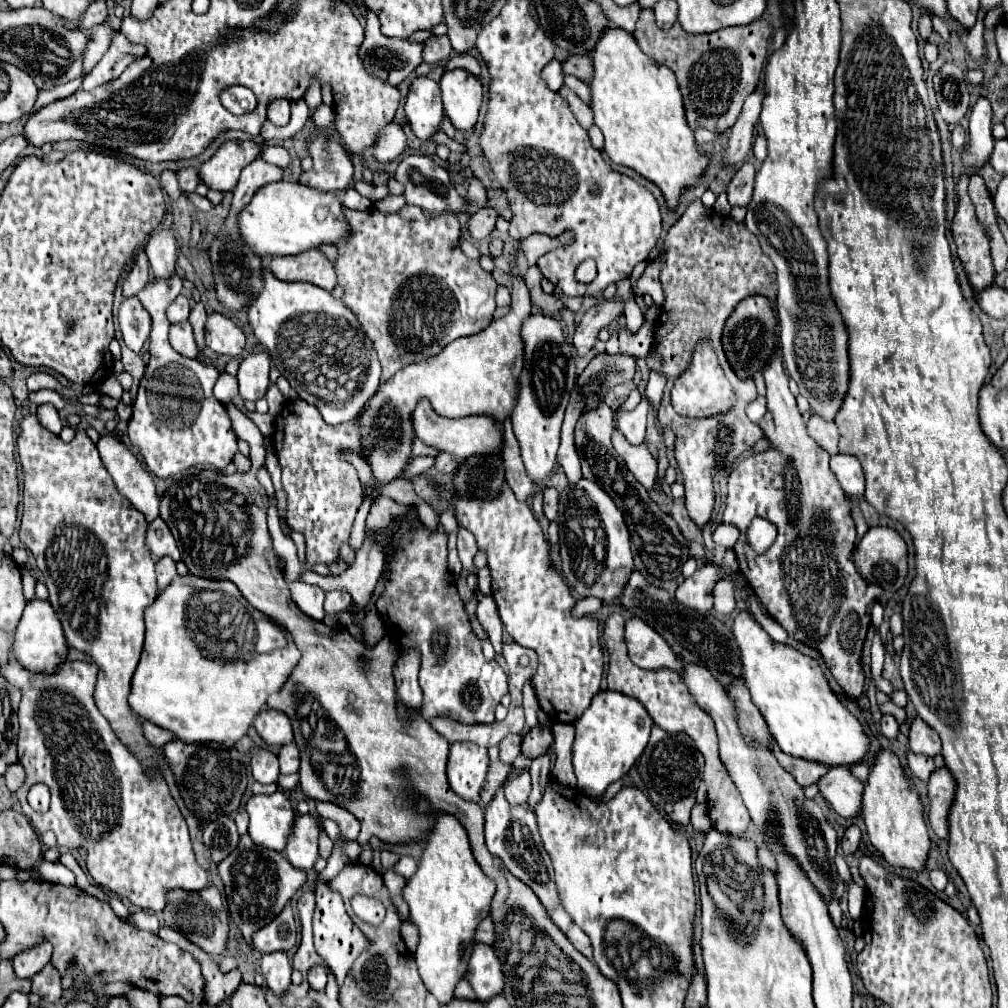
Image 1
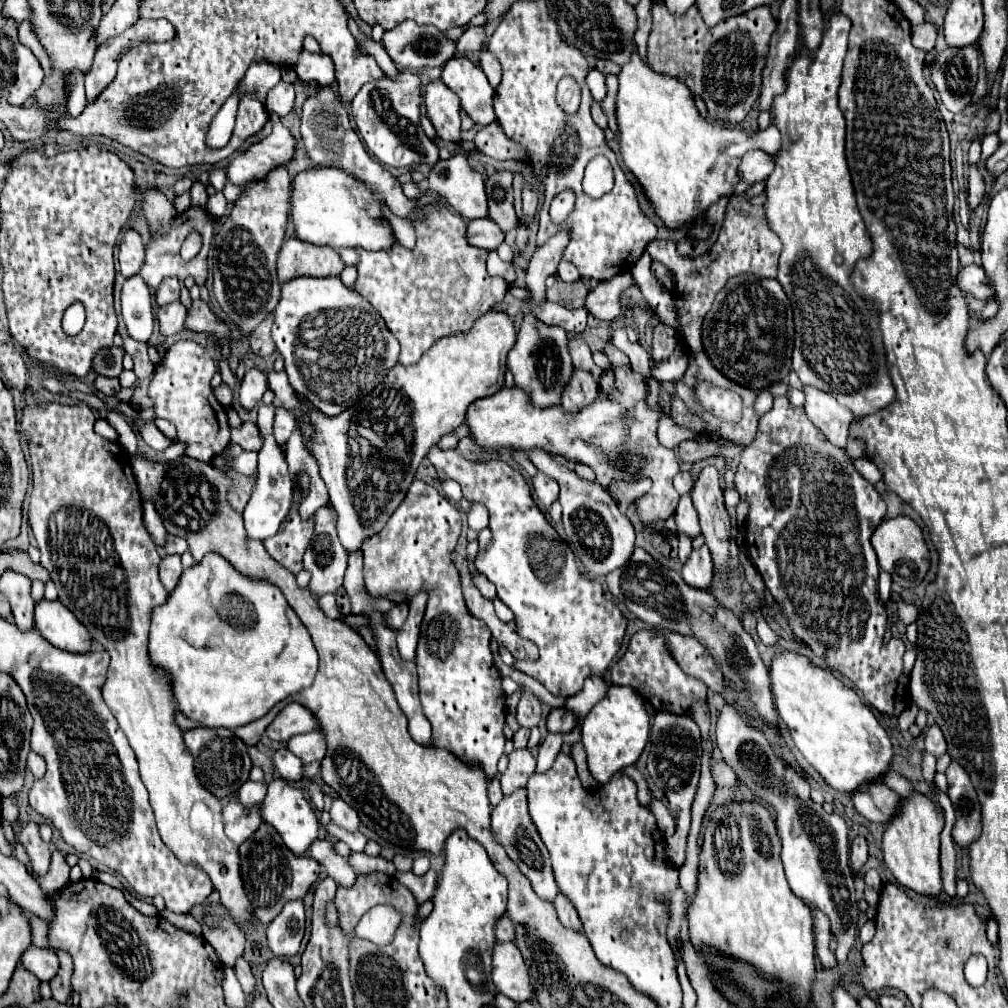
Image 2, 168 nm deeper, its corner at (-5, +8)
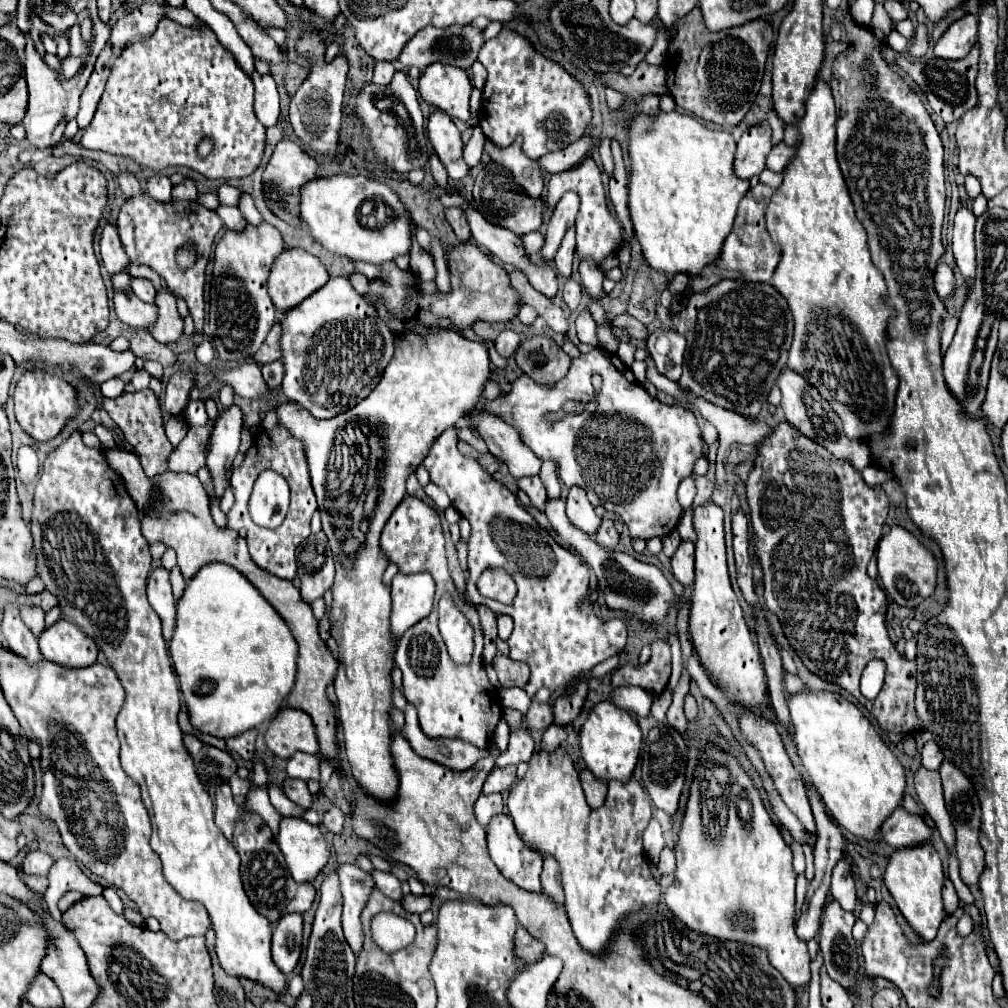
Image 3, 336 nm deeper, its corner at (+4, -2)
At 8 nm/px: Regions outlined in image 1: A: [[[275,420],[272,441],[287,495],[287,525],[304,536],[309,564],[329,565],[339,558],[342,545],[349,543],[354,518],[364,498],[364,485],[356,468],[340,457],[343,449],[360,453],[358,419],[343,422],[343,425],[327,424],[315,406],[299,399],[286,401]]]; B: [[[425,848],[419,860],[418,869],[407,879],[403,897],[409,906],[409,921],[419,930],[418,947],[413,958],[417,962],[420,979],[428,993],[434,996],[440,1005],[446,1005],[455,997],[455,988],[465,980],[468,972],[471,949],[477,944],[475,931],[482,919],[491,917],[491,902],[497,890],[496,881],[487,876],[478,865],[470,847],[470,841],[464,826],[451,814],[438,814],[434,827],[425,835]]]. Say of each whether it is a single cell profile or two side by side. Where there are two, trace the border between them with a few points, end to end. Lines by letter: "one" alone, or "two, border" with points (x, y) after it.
A: one
B: one

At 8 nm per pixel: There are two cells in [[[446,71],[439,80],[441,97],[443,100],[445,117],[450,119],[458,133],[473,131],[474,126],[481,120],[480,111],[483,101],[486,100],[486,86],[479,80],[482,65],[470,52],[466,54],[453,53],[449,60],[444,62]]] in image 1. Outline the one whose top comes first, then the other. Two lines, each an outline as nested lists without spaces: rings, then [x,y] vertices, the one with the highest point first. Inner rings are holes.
[[[454,52],[453,55],[449,57],[449,60],[444,62],[444,66],[446,70],[466,70],[466,72],[469,72],[472,76],[479,77],[484,65],[482,65],[470,52],[466,54]]]
[[[446,70],[439,80],[445,117],[450,119],[458,133],[473,131],[481,120],[480,111],[486,100],[486,86],[479,77],[466,70]]]

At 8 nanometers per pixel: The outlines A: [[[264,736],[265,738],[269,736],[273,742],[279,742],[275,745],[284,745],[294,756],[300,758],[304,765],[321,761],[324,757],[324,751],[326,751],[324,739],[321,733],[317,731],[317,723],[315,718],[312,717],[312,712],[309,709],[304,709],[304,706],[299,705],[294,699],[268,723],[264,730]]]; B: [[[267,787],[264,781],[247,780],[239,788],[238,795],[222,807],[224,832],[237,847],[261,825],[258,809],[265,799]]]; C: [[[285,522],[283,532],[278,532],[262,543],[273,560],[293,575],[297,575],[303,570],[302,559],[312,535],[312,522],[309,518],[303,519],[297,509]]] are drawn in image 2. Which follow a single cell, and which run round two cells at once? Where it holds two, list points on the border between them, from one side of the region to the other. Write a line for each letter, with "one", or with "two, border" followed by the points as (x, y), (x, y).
A: two, border (316, 730), (297, 733), (284, 745)
B: two, border (237, 796), (242, 809), (247, 814), (256, 806), (258, 808)
C: one

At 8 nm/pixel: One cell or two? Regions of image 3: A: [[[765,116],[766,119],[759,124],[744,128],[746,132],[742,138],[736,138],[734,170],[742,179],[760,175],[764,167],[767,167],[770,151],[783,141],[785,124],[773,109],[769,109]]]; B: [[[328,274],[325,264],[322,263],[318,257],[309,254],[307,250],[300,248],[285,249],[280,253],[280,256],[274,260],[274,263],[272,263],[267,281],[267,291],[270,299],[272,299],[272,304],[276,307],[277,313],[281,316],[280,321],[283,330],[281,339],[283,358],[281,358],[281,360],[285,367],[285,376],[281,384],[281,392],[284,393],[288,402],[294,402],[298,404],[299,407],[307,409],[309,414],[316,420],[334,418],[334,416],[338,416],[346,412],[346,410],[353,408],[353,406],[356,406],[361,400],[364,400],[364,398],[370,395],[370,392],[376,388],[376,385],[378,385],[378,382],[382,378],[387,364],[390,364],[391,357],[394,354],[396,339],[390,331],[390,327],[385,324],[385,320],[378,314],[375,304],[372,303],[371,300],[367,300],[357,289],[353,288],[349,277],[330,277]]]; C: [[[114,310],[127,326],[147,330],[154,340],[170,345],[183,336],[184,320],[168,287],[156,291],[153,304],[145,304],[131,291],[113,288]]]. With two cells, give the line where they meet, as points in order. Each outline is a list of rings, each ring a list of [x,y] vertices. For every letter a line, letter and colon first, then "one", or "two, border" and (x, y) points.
A: two, border (766, 119), (770, 126), (770, 142), (772, 147)
B: two, border (330, 277), (321, 287), (281, 316)
C: two, border (154, 304), (156, 315), (147, 329)

